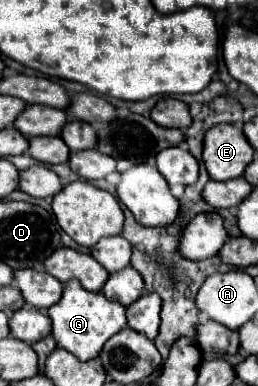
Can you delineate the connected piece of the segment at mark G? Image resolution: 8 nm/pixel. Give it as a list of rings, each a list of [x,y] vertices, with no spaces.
[[[68,280],[64,284],[60,302],[54,304],[48,314],[52,318],[52,336],[56,338],[58,346],[72,352],[82,362],[98,358],[102,346],[128,324],[126,306],[108,300],[102,296],[102,292],[88,292],[78,280]]]

